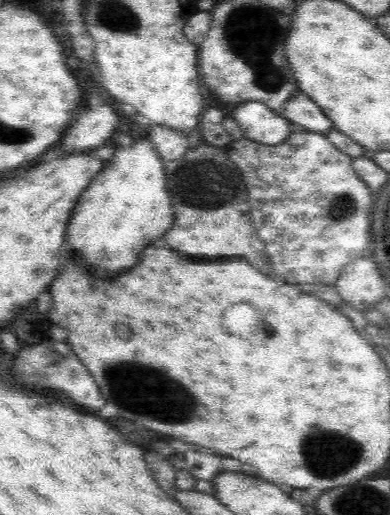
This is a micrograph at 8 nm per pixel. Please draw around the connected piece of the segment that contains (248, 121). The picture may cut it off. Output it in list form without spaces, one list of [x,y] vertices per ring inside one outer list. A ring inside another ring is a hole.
[[[249,101],[238,104],[232,118],[243,129],[244,137],[266,146],[278,145],[292,133],[292,123],[265,103]]]

